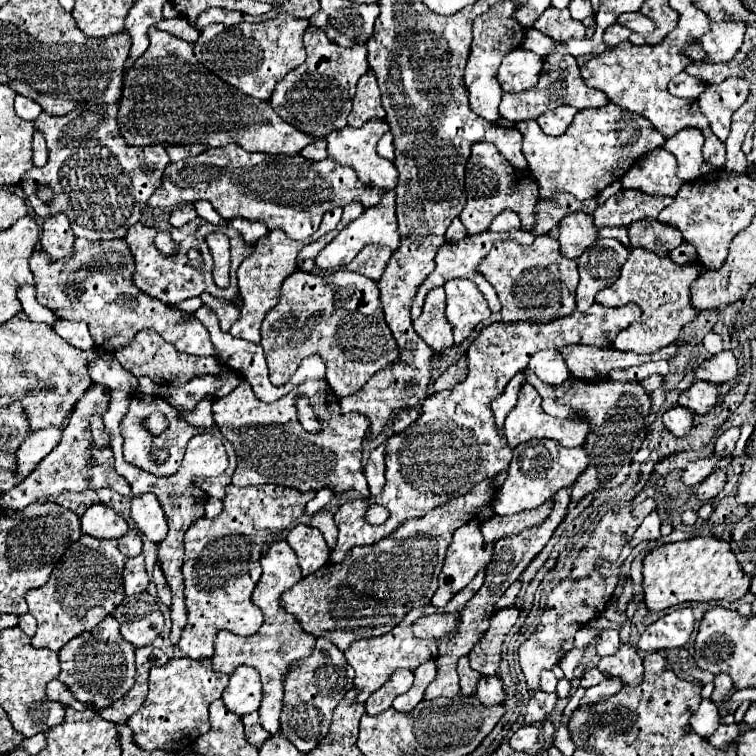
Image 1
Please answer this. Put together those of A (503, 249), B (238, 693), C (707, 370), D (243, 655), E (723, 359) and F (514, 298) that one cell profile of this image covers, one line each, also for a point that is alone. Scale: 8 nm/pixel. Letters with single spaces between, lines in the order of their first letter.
A F
B
C E
D

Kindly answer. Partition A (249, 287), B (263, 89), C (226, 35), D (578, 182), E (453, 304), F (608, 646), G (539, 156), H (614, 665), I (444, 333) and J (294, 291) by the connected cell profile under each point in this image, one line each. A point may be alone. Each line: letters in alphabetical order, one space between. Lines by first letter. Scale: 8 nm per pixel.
A
B C
D G
E
F
H
I
J

